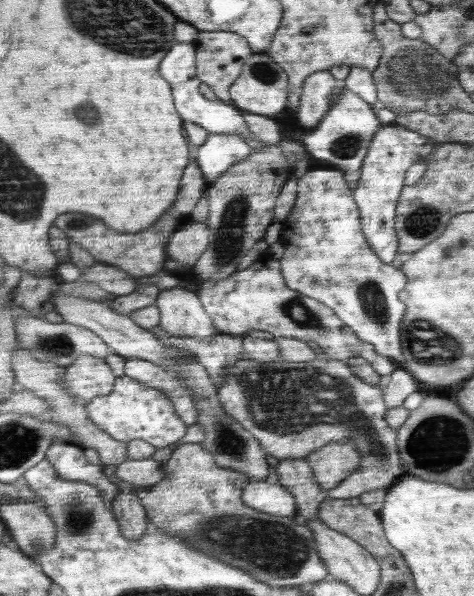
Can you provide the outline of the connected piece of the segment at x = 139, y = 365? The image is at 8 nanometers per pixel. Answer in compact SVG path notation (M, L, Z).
M126 358L124 373L147 386L162 390L171 399L178 417L189 427L197 423L197 412L191 391L185 383L170 370L140 358Z

